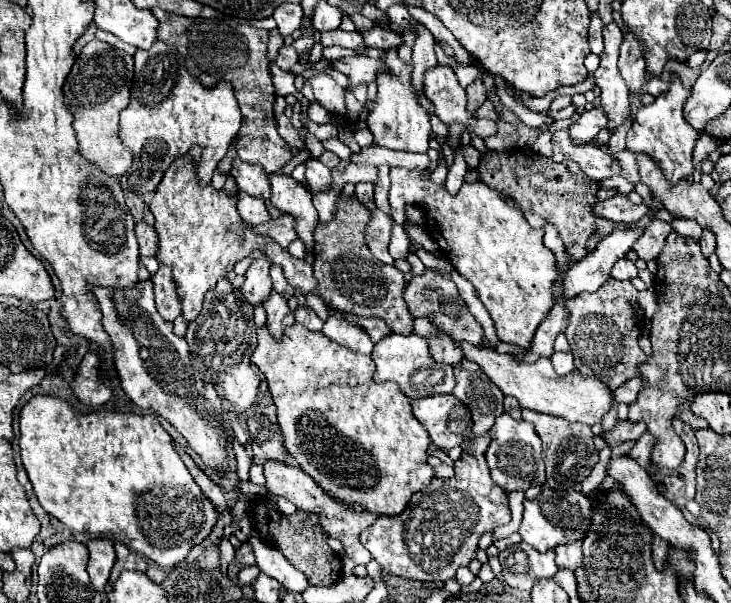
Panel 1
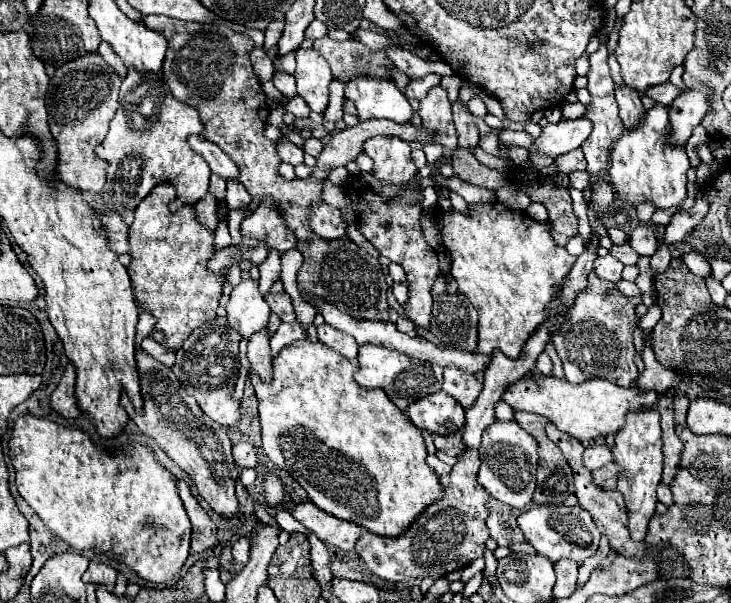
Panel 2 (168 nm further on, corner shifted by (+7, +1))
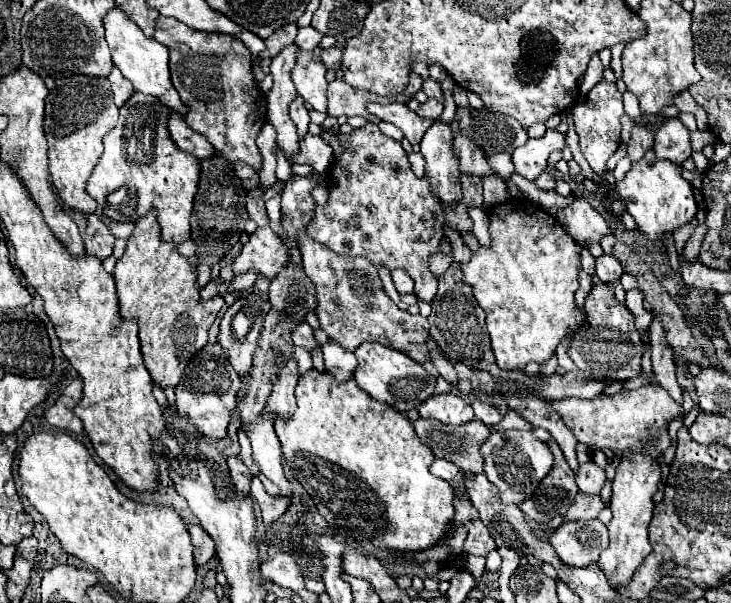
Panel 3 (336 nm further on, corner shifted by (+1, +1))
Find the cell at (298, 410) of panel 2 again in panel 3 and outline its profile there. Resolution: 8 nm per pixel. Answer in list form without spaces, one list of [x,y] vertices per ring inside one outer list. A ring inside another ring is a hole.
[[[309,369],[299,377],[295,389],[297,411],[291,417],[275,419],[275,433],[283,447],[283,459],[291,467],[293,477],[315,501],[319,513],[337,529],[343,539],[361,553],[375,549],[389,551],[423,551],[441,541],[453,519],[453,487],[431,475],[429,467],[435,461],[429,447],[417,437],[413,423],[397,413],[391,405],[373,401],[353,381],[339,383],[329,371]]]

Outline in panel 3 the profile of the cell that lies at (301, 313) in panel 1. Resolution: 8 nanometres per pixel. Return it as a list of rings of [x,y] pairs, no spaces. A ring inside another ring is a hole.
[[[291,357],[289,361],[285,361],[285,365],[281,365],[281,373],[277,375],[277,381],[273,383],[273,393],[269,395],[269,401],[267,401],[267,411],[273,413],[275,417],[277,415],[285,415],[289,417],[293,411],[295,411],[295,387],[297,387],[297,379],[299,379],[299,373],[297,373],[297,361],[295,357]]]

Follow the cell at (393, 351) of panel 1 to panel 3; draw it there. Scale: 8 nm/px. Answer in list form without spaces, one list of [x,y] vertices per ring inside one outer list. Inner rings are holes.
[[[365,343],[355,349],[355,355],[359,359],[359,367],[355,369],[357,385],[373,399],[393,405],[401,413],[419,407],[427,397],[435,393],[437,377],[429,375],[421,363],[413,361],[411,357],[405,357],[403,353],[397,353],[397,349],[389,349],[377,343]]]

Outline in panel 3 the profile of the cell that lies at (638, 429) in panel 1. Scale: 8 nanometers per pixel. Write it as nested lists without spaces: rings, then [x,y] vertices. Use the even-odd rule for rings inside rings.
[[[587,461],[579,465],[579,473],[577,473],[577,485],[583,493],[599,493],[603,483],[605,483],[605,471],[595,463],[595,461]]]

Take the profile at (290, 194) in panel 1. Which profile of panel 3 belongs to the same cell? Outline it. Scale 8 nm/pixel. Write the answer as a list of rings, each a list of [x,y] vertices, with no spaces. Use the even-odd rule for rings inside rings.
[[[257,227],[257,231],[249,235],[249,239],[243,245],[241,253],[235,257],[235,261],[233,261],[233,273],[237,277],[237,275],[243,275],[247,269],[257,269],[261,275],[267,275],[269,279],[273,279],[287,263],[289,263],[289,249],[283,245],[281,237],[277,233],[273,233],[271,229]]]

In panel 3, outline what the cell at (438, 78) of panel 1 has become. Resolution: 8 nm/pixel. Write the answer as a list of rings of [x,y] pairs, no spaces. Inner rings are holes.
[[[439,119],[427,129],[421,139],[421,155],[427,161],[425,173],[431,179],[433,193],[439,197],[443,207],[461,199],[457,155],[453,153],[451,125],[439,123]]]

